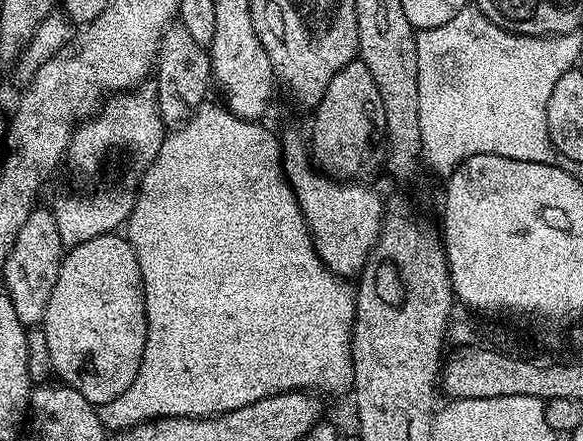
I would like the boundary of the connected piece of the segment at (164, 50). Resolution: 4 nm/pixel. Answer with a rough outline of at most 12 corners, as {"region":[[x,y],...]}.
{"region":[[182,25],[159,48],[153,90],[164,124],[208,98],[211,57]]}

